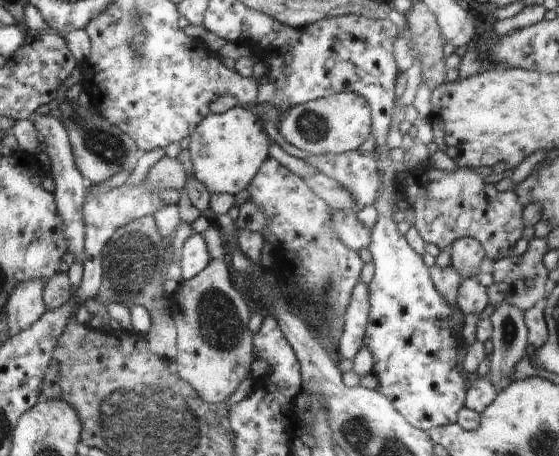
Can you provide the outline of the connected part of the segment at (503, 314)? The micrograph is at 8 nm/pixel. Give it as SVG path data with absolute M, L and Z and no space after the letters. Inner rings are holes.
M500 304L489 317L494 329L492 334L493 352L487 356L490 370L486 379L500 394L512 384L512 373L526 355L528 329L524 322L524 312L513 304Z

